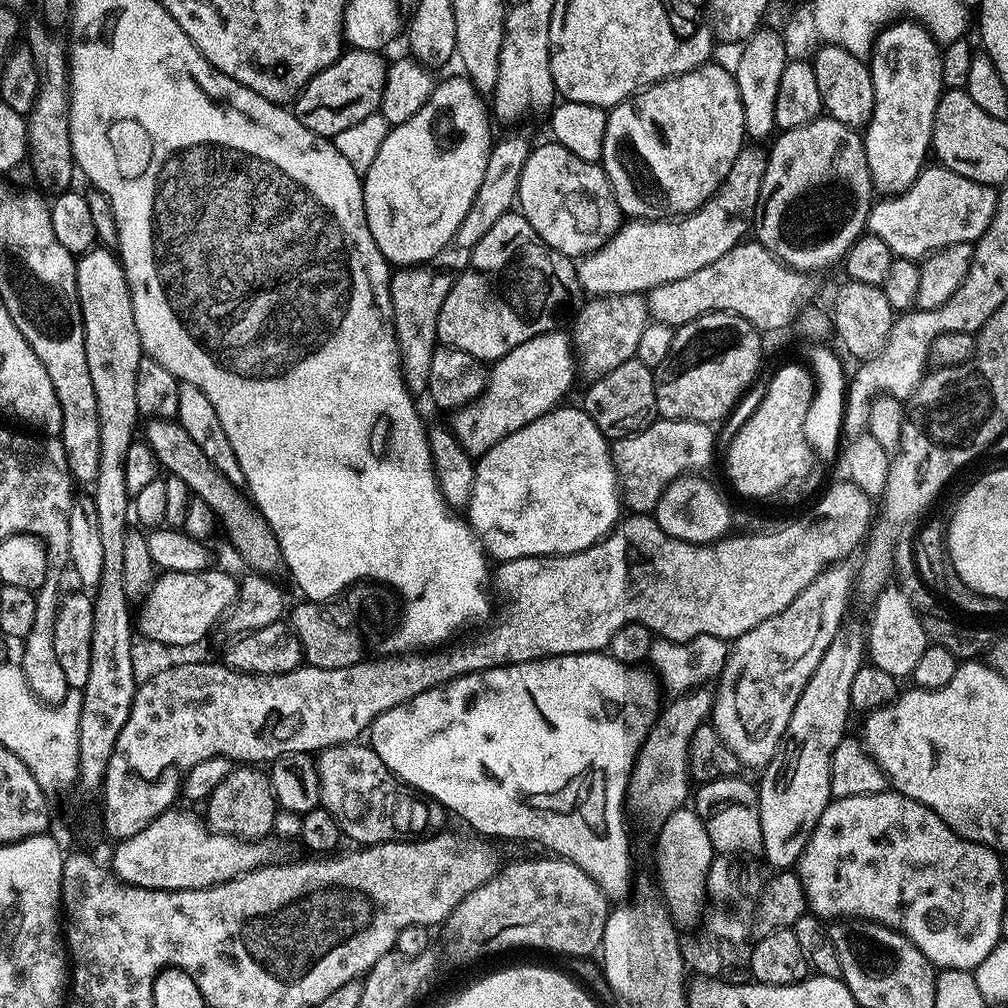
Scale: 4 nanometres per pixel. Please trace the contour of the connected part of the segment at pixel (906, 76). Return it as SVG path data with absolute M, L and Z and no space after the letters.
M893 22L884 29L876 38L875 45L870 53L870 71L872 73L872 85L874 86L874 110L872 117L868 120L866 127L862 132L862 139L864 142L864 149L866 150L866 162L870 170L870 178L872 179L872 187L880 194L901 194L907 191L908 187L920 177L921 172L926 167L924 159L930 156L930 149L932 146L932 127L934 126L934 114L936 107L942 95L942 85L940 82L940 75L942 74L942 62L940 57L942 55L941 49L938 47L932 36L919 24L915 22Z

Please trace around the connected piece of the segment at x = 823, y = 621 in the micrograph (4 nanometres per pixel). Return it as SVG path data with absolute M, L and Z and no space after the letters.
M841 562L825 569L825 572L810 584L786 610L766 618L766 622L758 622L746 634L738 637L728 649L728 657L719 674L714 688L712 715L710 723L722 742L740 759L741 765L757 770L771 765L776 759L776 751L787 734L791 715L802 696L803 688L810 682L819 660L826 654L827 647L841 631L840 622L844 618L844 610L848 604L854 582L853 565Z

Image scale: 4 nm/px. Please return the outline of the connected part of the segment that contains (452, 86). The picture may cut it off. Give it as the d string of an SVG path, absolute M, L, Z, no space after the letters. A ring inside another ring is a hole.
M452 76L441 84L439 81L433 87L431 99L424 103L418 114L414 114L414 118L389 127L386 142L382 142L378 158L374 158L374 166L363 173L366 222L378 250L389 265L424 266L432 262L428 260L434 259L448 243L451 245L455 241L458 226L462 224L462 218L466 218L466 210L470 208L470 202L474 202L478 186L482 186L488 153L494 147L492 132L488 129L490 112L485 97L476 91L472 81L460 76ZM436 108L441 108L452 119L456 136L436 136Z

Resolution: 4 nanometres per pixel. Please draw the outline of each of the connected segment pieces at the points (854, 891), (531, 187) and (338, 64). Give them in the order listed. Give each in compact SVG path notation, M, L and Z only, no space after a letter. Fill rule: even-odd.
M885 790L869 792L867 796L841 796L833 799L818 818L816 828L805 842L798 861L798 875L804 887L804 897L808 899L808 908L825 921L831 922L835 916L856 916L852 918L860 922L882 924L885 928L892 928L903 934L910 942L914 942L914 946L918 946L918 950L922 950L922 954L926 954L928 961L937 969L974 970L982 962L982 958L986 958L986 954L990 954L990 950L994 950L994 946L1002 939L1000 927L1006 904L1004 904L1004 868L1000 865L999 859L1001 860L1001 857L995 848L988 848L985 844L959 836L938 813L927 808L925 804L920 804L901 792Z
M547 142L529 151L520 175L519 211L554 250L569 258L597 252L619 231L622 213L600 164L582 162L561 144Z
M348 50L341 54L329 68L317 74L294 101L295 113L302 122L302 126L306 126L306 130L319 136L334 138L338 134L342 134L342 130L354 126L354 122L362 122L362 118L377 112L380 107L382 90L386 86L386 78L388 77L388 64L382 57L384 56L379 51Z

